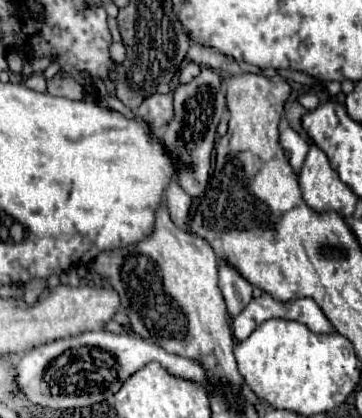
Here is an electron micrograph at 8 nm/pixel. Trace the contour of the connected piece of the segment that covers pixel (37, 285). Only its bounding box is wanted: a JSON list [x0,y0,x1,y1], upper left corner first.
[23,280,47,302]

